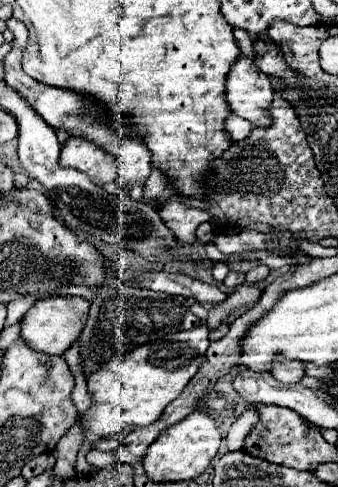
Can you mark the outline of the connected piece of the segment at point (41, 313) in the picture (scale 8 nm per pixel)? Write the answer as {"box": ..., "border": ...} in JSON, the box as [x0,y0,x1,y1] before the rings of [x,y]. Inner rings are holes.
{"box":[22,297,90,355],"border":[[[48,297],[48,299],[40,299],[24,315],[22,337],[36,351],[44,351],[48,355],[64,355],[76,343],[80,331],[84,329],[84,323],[88,319],[88,309],[90,309],[90,301],[84,299],[84,297]]]}

